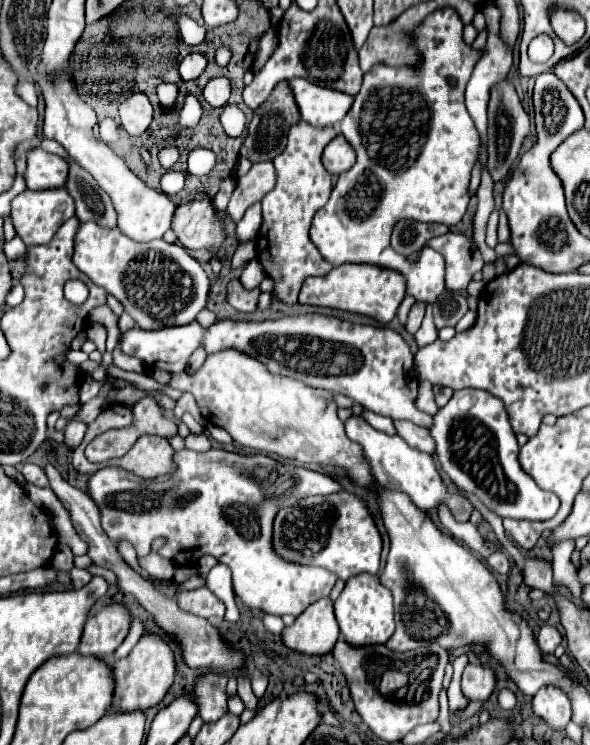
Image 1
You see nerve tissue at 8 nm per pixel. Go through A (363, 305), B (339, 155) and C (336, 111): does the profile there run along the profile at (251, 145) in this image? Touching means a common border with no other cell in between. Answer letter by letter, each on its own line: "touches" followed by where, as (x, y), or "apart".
A: apart
B: apart
C: touches (294, 99)

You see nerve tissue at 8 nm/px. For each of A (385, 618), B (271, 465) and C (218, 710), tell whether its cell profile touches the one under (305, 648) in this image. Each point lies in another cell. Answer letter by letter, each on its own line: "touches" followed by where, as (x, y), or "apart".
A: touches (336, 620)
B: touches (312, 603)
C: apart

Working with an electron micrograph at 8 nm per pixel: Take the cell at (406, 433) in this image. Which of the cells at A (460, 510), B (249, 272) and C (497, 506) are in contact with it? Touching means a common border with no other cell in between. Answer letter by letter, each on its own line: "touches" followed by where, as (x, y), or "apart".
A: touches (411, 445)
B: apart
C: touches (433, 441)

